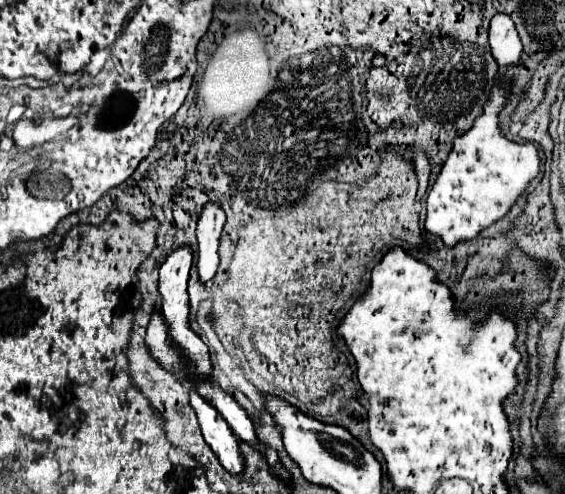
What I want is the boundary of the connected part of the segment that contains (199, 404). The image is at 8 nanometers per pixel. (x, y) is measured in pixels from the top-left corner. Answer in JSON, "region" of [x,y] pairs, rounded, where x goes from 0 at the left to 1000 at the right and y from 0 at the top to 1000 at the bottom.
{"region":[[[335,783],[335,816],[352,848],[363,893],[377,913],[384,913],[391,941],[409,957],[423,957],[430,949],[430,929],[419,913],[419,885],[412,881],[402,852],[388,840],[388,832],[381,832],[381,824],[366,816],[366,808],[356,808],[356,800],[345,800],[338,783]]]}

